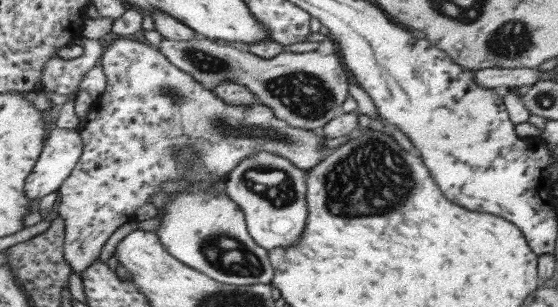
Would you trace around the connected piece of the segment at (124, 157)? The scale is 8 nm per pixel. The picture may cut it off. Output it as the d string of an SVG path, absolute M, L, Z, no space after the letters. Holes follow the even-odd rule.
M127 37L119 38L112 41L106 51L103 53L100 60L101 66L105 69L108 76L108 85L105 93L95 100L91 110L89 110L87 116L84 119L84 123L80 125L80 133L84 137L84 154L81 155L80 162L76 164L75 170L72 175L64 182L64 186L60 188L60 203L58 206L58 214L64 219L66 240L64 244L64 255L67 257L67 261L72 265L72 270L79 276L92 267L98 260L101 259L104 246L107 241L113 237L113 234L119 230L124 224L131 223L135 219L137 210L143 206L143 204L149 204L151 202L151 196L161 192L161 184L167 182L167 180L181 180L182 184L198 183L199 181L206 181L207 179L219 179L223 181L228 180L228 176L233 169L236 169L244 162L248 156L255 155L257 151L269 151L285 158L288 158L296 164L299 168L311 171L313 167L319 166L324 161L324 158L330 153L323 152L323 139L327 136L319 137L310 130L304 128L293 128L287 120L281 119L276 115L274 110L265 105L264 102L255 102L255 105L251 107L245 107L245 105L229 105L228 102L223 101L217 94L213 94L211 89L207 88L203 83L197 82L194 76L191 76L188 72L181 70L177 65L174 65L172 61L165 56L160 49L154 49L152 45L143 44ZM187 145L193 145L194 149L198 152L198 160L192 162L192 164L186 164L182 162L177 155L177 148L179 151Z

